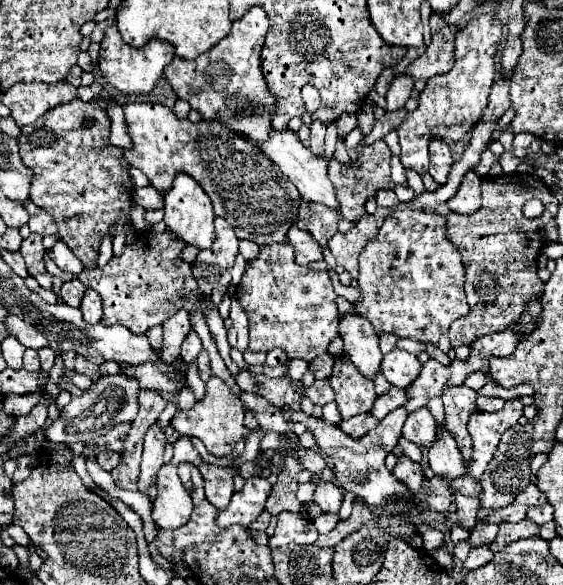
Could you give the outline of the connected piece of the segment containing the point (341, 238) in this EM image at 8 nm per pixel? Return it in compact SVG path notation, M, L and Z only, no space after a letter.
M363 214L357 222L353 222L353 228L349 232L337 232L331 240L329 240L329 250L335 256L337 264L341 264L351 278L357 278L357 258L361 254L361 250L365 248L365 244L375 238L377 232L377 220L371 214Z

